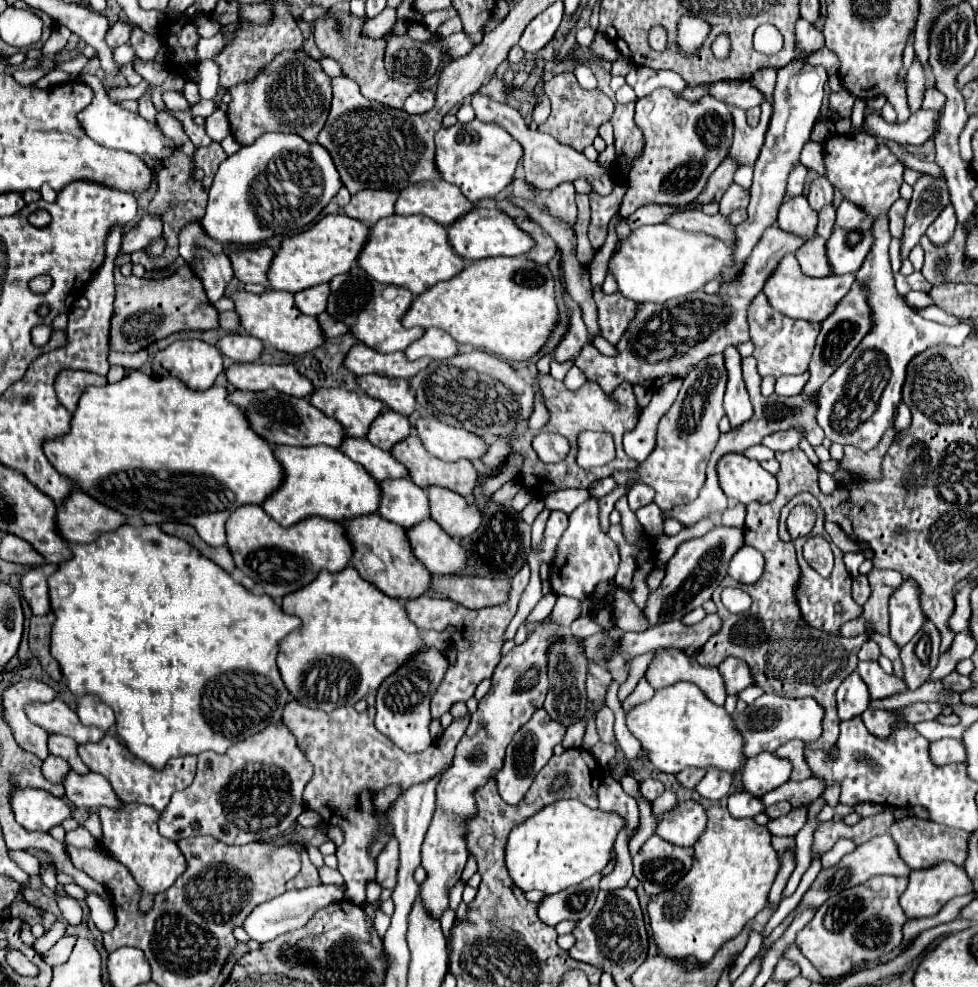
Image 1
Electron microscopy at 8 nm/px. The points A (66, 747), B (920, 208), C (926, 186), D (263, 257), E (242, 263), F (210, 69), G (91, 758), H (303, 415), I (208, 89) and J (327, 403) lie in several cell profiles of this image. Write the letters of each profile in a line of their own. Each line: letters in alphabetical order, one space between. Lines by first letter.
A
B C
D E
F I
G
H
J

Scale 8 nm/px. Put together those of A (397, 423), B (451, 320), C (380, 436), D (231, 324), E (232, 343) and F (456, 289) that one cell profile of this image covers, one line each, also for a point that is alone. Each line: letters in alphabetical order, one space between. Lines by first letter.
A C
B F
D
E

